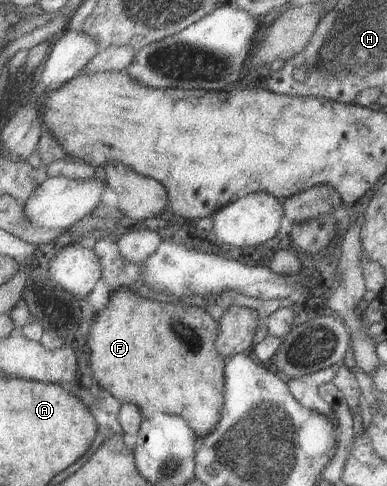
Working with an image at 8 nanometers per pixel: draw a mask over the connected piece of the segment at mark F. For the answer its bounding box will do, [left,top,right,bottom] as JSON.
[88,287,225,438]

